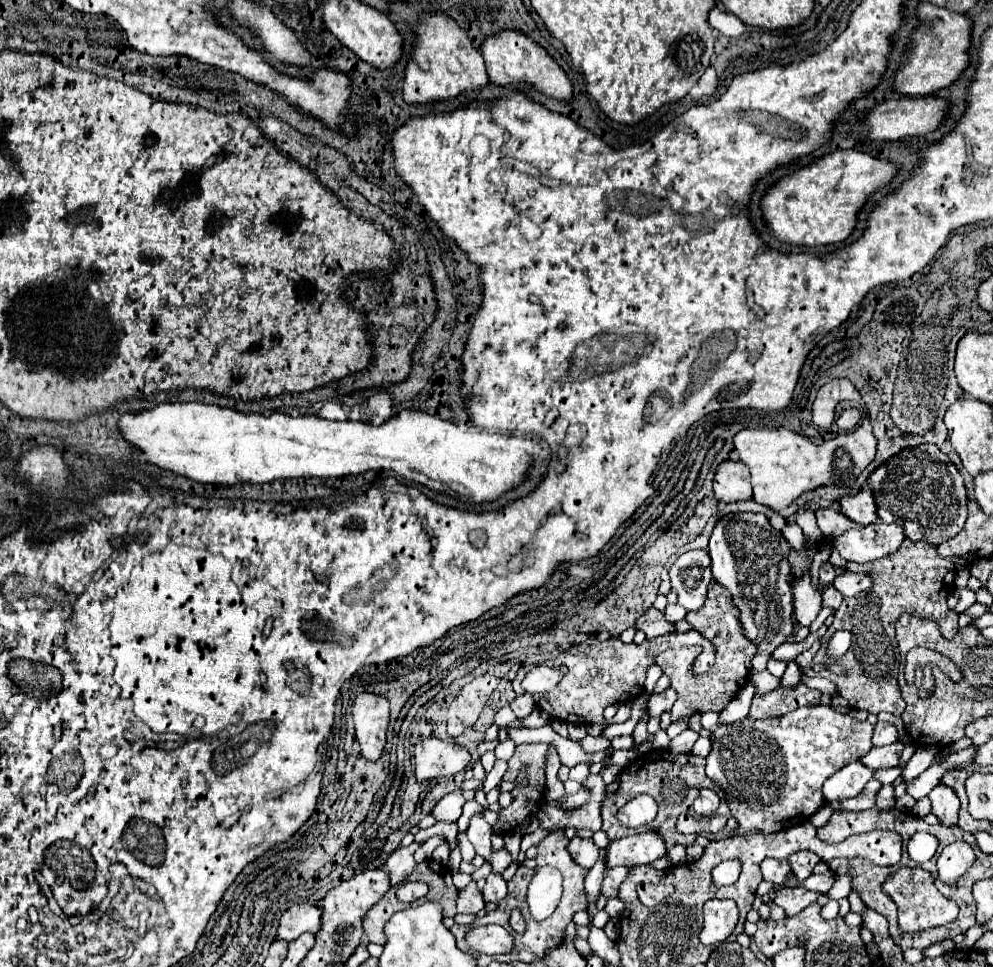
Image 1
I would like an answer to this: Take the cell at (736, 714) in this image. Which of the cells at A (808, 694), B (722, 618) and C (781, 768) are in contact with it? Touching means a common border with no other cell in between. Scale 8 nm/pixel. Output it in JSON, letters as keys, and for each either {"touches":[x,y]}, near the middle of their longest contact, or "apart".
{"A":{"touches":[750,704]},"B":{"touches":[734,697]},"C":{"touches":[730,722]}}

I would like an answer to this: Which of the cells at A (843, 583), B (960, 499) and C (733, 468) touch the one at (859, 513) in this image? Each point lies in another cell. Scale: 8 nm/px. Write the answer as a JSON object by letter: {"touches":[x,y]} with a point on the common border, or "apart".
{"A":"apart","B":{"touches":[873,499]},"C":"apart"}

